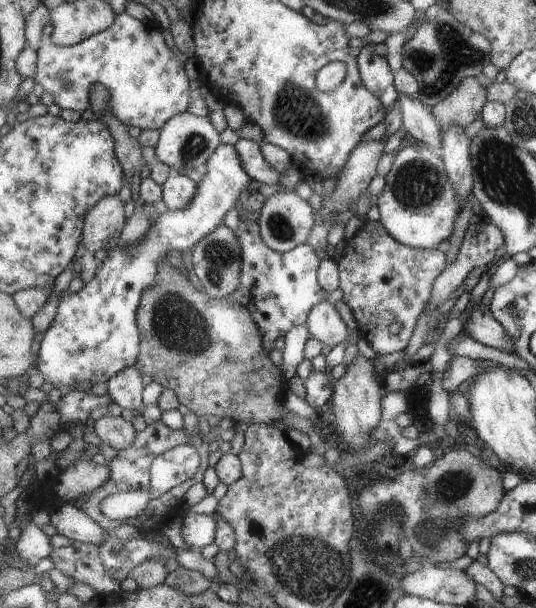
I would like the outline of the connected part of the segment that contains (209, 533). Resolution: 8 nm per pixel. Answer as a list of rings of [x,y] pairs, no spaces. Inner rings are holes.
[[[188,514],[184,518],[182,537],[192,548],[204,548],[216,543],[219,520],[215,515]]]

